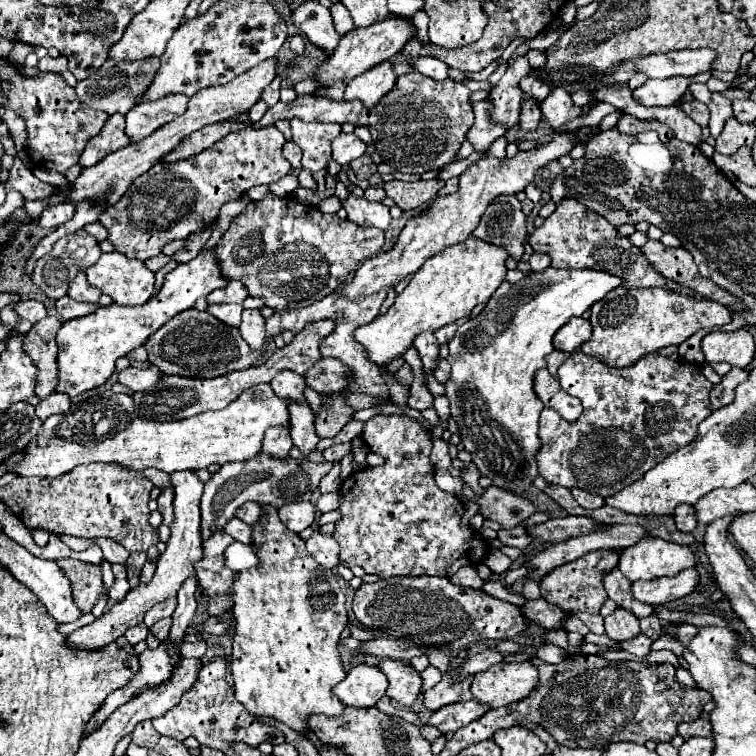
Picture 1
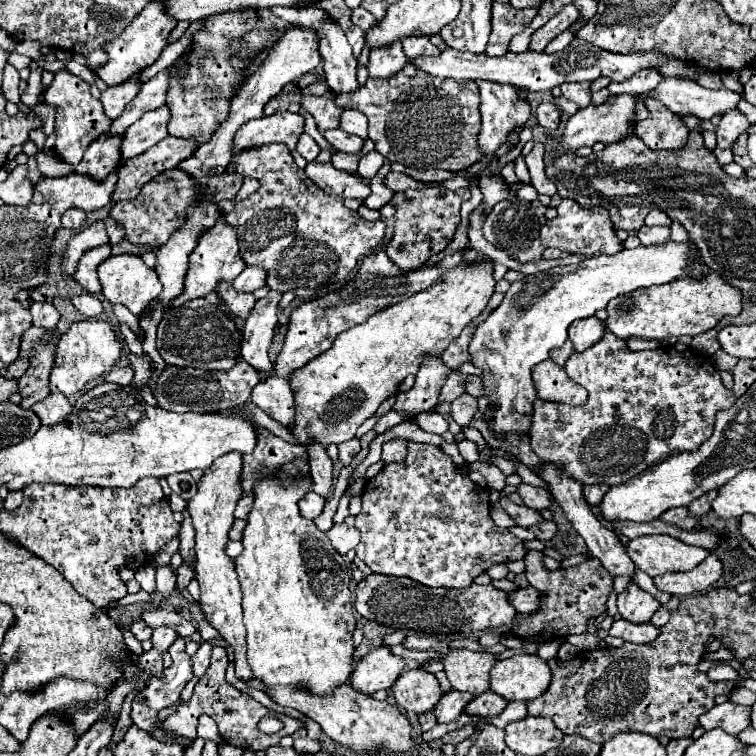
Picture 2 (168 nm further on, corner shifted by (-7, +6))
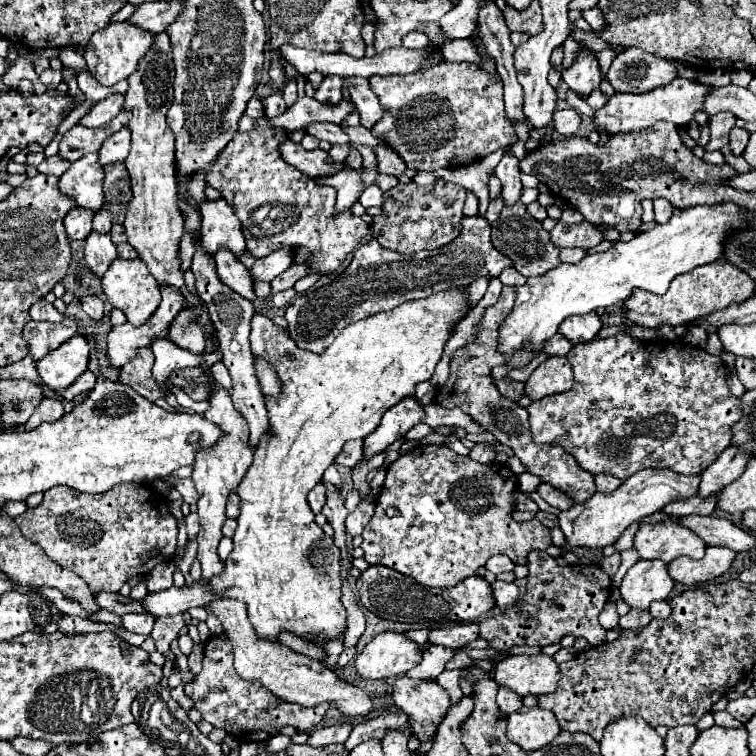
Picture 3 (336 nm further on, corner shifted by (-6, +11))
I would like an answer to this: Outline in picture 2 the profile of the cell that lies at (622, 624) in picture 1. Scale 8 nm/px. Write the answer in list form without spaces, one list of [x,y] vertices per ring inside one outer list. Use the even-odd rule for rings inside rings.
[[[634,581],[618,595],[618,611],[626,621],[646,623],[662,607],[654,595],[638,587]]]

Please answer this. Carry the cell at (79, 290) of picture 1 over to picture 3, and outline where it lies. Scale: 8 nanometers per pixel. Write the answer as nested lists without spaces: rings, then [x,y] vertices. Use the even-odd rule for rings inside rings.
[[[91,232],[85,242],[85,264],[91,268],[91,272],[95,272],[97,278],[101,278],[107,272],[109,262],[117,258],[117,248],[109,234]]]

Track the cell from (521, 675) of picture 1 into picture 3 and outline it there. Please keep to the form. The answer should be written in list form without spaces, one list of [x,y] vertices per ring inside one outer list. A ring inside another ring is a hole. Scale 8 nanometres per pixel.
[[[507,656],[495,666],[495,682],[499,686],[511,688],[519,696],[539,696],[555,692],[559,682],[559,666],[551,656]]]

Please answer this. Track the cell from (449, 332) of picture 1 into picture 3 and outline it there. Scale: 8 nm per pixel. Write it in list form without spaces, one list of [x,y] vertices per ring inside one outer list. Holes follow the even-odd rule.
[[[503,286],[501,296],[497,300],[495,306],[489,306],[479,324],[477,324],[477,334],[475,340],[465,344],[463,348],[459,348],[453,358],[451,358],[451,374],[445,386],[441,386],[437,390],[437,398],[435,402],[443,408],[461,408],[463,412],[467,412],[475,422],[483,424],[501,444],[513,448],[515,456],[523,462],[525,470],[529,474],[539,476],[543,482],[551,484],[553,488],[565,492],[573,504],[583,504],[587,502],[593,494],[595,494],[595,482],[593,482],[593,474],[589,474],[587,470],[583,470],[575,458],[567,452],[563,452],[557,446],[549,446],[549,444],[535,444],[531,440],[531,432],[529,432],[529,422],[527,422],[527,410],[521,408],[517,402],[503,398],[497,388],[493,386],[493,380],[489,378],[489,372],[493,366],[503,364],[503,356],[499,356],[499,352],[495,352],[495,336],[497,336],[497,328],[503,322],[503,316],[507,312],[511,312],[511,302],[515,300],[515,288],[513,286]]]

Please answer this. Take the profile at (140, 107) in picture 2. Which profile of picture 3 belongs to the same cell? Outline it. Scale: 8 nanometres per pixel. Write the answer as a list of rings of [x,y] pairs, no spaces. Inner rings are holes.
[[[121,110],[109,124],[99,126],[99,128],[85,128],[81,124],[73,126],[61,140],[59,144],[59,154],[61,158],[67,158],[71,162],[79,160],[87,152],[99,152],[101,144],[105,138],[113,136],[119,128],[123,128],[131,118],[129,110]]]

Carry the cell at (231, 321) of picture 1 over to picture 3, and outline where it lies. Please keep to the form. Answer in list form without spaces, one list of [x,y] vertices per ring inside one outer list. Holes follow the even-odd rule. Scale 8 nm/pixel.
[[[219,248],[215,254],[215,264],[217,264],[217,276],[223,284],[227,284],[231,290],[235,290],[239,296],[247,298],[249,302],[255,302],[255,290],[253,290],[253,280],[247,272],[247,268],[227,252],[227,248]]]

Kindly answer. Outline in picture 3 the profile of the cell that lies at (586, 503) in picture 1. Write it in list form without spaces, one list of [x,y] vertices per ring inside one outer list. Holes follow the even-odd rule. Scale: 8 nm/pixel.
[[[609,474],[595,476],[595,486],[599,492],[613,492],[615,488],[619,488],[619,484],[621,484],[621,480],[615,476],[609,476]]]

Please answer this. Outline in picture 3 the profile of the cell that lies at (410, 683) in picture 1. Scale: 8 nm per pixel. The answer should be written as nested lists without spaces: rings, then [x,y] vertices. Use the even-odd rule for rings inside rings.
[[[399,676],[393,684],[393,702],[411,714],[411,730],[419,740],[433,740],[443,712],[451,706],[449,694],[435,680]]]

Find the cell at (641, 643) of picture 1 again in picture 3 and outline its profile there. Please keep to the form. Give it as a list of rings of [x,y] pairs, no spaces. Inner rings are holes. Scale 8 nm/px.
[[[631,608],[625,616],[619,618],[619,630],[641,630],[641,628],[649,626],[651,620],[653,620],[653,618],[651,618],[649,610]]]

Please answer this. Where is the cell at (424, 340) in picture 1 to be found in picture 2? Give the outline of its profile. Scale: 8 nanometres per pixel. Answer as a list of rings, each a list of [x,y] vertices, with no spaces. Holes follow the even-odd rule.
[[[440,357],[426,359],[416,375],[416,383],[410,391],[398,393],[394,411],[400,413],[406,421],[414,421],[416,415],[430,411],[438,403],[440,389],[450,375],[450,369],[440,361]]]

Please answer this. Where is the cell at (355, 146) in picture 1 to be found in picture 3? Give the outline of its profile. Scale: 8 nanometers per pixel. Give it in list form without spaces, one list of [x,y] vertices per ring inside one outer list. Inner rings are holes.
[[[327,122],[327,124],[311,124],[311,128],[305,130],[307,134],[317,136],[319,140],[325,140],[329,144],[349,144],[349,136],[339,124]]]

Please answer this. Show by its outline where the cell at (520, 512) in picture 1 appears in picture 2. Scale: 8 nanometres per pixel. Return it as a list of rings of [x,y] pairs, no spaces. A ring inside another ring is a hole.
[[[522,483],[518,487],[518,493],[520,497],[524,499],[524,503],[532,509],[548,509],[552,505],[552,495],[548,489],[542,489],[542,487],[534,487],[534,485],[528,485],[528,483]]]

